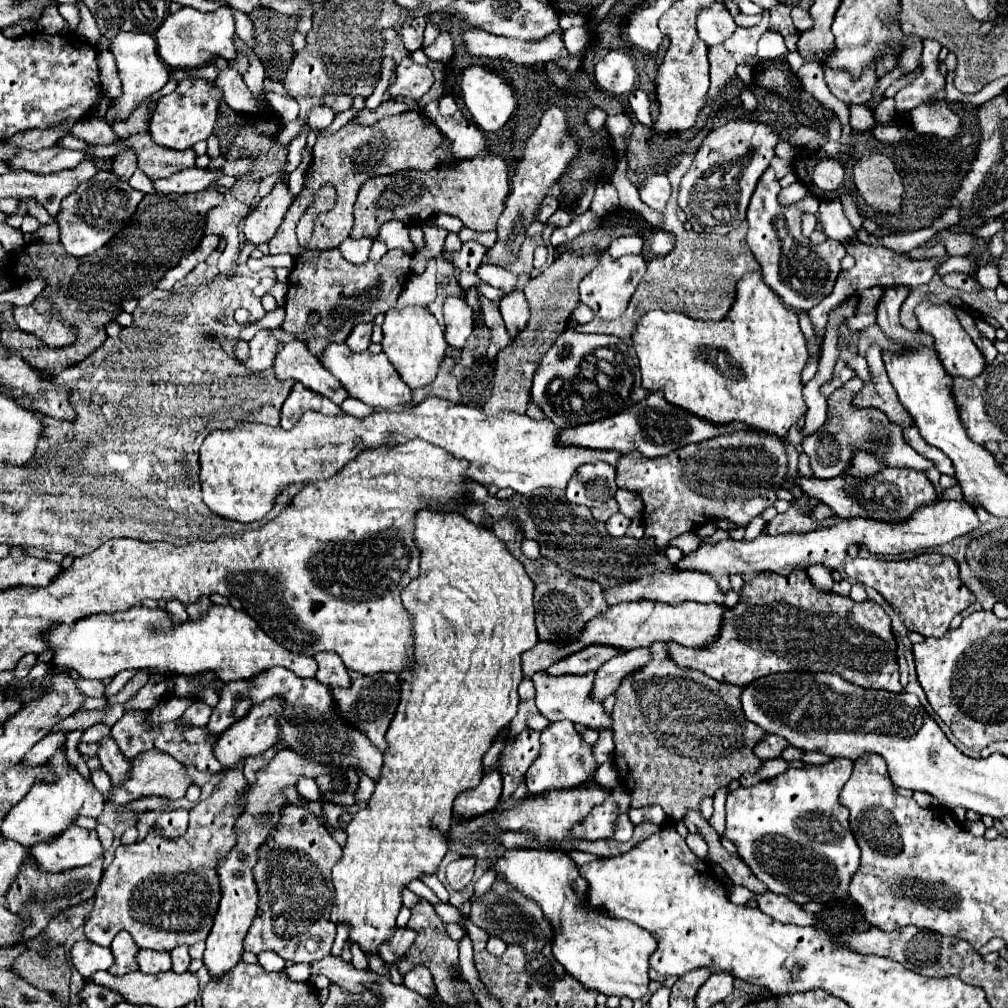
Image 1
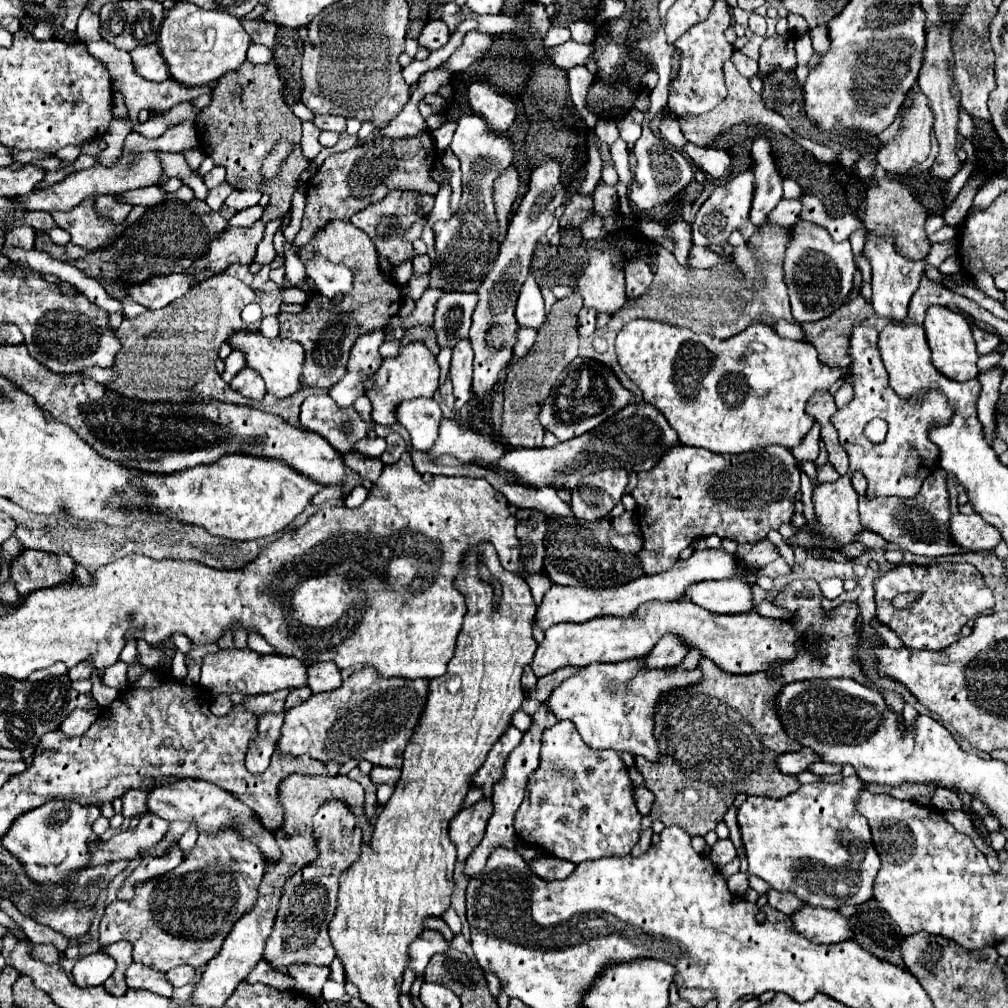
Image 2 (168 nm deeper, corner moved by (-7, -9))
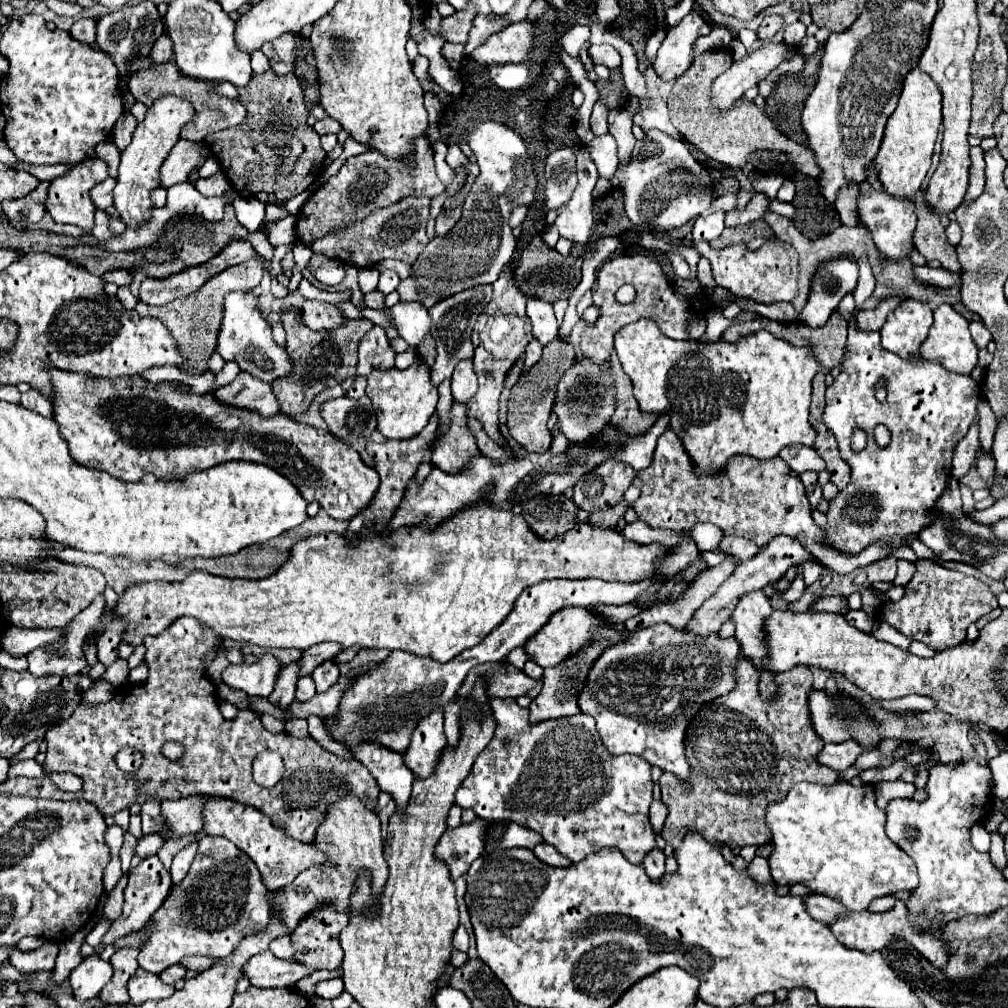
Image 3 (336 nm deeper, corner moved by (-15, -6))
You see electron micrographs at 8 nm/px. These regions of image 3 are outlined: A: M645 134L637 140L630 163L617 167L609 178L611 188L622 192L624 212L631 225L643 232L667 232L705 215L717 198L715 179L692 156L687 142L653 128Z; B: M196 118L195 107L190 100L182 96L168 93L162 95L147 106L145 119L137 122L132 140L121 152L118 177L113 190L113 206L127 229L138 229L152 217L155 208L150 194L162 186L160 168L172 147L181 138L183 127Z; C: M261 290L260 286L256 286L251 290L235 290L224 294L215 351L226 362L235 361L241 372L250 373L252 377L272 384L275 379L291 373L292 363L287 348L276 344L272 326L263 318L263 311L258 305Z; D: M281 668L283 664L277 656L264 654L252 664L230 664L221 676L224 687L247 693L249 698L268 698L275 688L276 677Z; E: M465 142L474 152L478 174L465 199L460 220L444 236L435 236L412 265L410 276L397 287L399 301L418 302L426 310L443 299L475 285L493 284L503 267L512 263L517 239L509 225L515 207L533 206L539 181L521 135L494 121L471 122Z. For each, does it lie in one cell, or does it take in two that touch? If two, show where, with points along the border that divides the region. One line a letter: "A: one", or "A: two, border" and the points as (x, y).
A: one
B: one
C: one
D: one
E: one

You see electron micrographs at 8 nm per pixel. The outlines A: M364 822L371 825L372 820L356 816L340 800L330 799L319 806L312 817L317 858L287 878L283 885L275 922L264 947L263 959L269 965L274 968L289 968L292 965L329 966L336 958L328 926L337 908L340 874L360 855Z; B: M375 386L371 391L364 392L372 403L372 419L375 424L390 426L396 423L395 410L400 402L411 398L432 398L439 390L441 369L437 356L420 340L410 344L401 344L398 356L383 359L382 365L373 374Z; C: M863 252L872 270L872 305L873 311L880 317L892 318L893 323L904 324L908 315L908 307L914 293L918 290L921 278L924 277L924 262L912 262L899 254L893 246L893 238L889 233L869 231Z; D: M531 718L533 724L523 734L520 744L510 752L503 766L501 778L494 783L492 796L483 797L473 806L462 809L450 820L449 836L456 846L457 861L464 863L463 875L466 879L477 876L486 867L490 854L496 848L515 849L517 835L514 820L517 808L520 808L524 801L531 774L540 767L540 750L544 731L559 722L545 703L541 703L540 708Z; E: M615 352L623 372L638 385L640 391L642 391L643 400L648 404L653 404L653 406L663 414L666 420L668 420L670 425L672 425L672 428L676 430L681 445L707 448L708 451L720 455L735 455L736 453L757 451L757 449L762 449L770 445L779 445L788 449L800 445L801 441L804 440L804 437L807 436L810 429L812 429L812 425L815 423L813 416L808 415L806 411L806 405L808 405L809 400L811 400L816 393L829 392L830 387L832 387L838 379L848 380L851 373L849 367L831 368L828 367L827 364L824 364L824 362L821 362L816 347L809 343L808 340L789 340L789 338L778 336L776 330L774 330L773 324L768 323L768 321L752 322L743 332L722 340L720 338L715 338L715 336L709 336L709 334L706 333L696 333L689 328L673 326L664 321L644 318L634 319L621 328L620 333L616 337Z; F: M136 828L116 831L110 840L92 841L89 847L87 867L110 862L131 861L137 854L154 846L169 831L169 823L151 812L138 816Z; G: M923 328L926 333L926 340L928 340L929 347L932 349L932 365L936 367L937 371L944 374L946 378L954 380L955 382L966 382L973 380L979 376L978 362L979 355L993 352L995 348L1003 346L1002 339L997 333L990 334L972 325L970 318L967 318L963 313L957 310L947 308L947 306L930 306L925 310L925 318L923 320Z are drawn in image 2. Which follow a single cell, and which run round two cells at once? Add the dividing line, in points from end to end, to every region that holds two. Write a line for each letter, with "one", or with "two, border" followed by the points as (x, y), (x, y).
A: one
B: one
C: one
D: two, border (491, 797), (492, 810), (483, 835), (467, 855), (464, 863)
E: one
F: one
G: two, border (972, 325), (970, 327), (972, 339), (979, 354)

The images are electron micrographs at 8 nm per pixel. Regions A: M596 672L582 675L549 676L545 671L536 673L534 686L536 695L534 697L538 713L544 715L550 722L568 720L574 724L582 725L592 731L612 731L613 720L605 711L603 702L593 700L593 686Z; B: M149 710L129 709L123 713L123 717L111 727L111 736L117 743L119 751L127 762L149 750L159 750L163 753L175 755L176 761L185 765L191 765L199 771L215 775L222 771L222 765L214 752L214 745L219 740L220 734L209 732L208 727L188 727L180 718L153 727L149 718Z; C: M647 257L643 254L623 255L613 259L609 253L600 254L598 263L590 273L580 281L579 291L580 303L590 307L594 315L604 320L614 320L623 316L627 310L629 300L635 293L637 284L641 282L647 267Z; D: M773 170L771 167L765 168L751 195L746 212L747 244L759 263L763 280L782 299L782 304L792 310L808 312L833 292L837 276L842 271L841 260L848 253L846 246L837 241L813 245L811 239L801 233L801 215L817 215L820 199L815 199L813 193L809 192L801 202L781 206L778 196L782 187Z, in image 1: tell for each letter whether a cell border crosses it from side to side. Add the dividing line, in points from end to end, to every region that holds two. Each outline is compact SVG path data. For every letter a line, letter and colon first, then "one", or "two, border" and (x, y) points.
A: one
B: one
C: one
D: one

